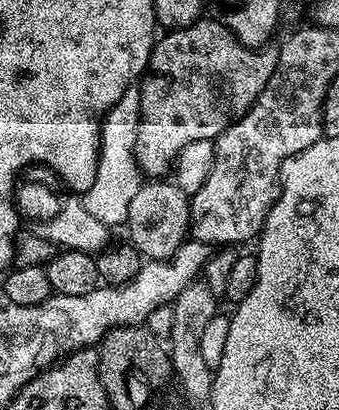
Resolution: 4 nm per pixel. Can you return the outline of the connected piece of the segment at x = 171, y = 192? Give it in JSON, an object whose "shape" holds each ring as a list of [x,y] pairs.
{"shape":[[[151,180],[140,185],[136,197],[129,204],[129,214],[125,231],[128,232],[128,241],[138,249],[144,259],[167,260],[180,248],[190,233],[191,205],[190,197],[183,193],[180,187],[171,180]]]}

